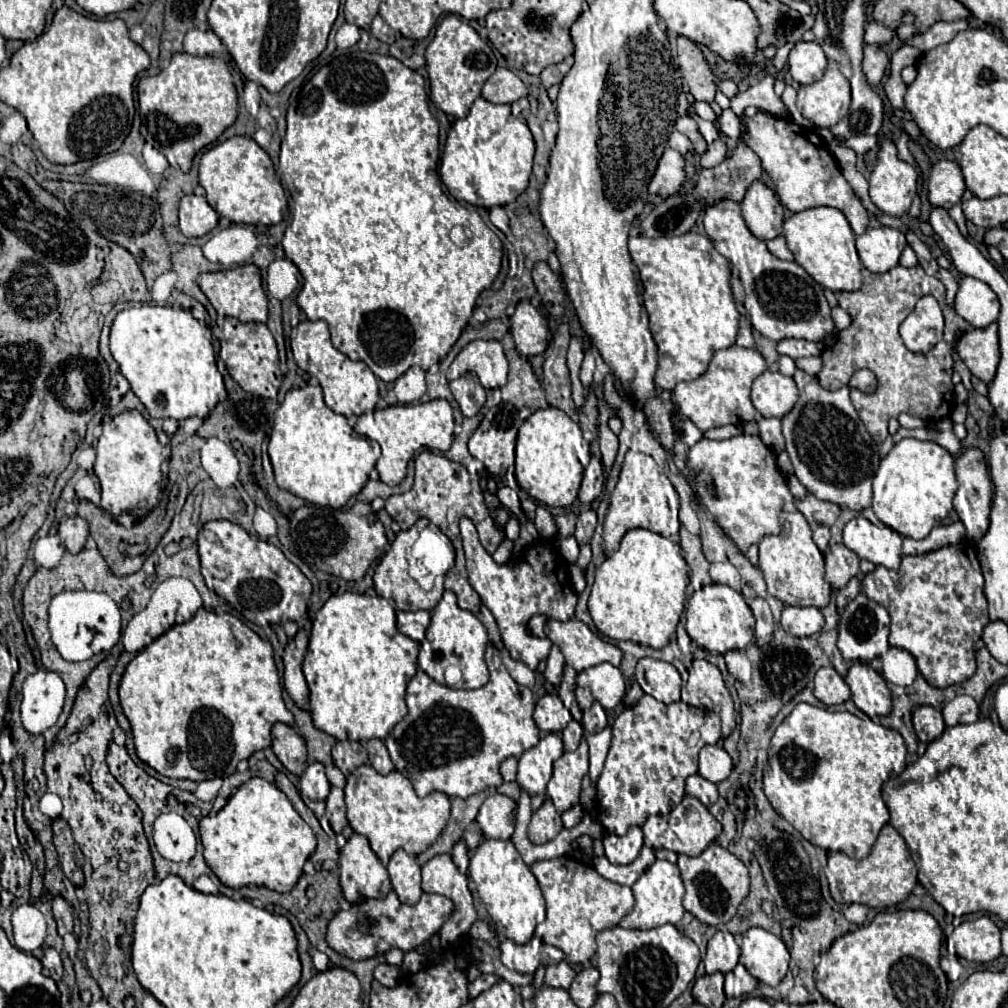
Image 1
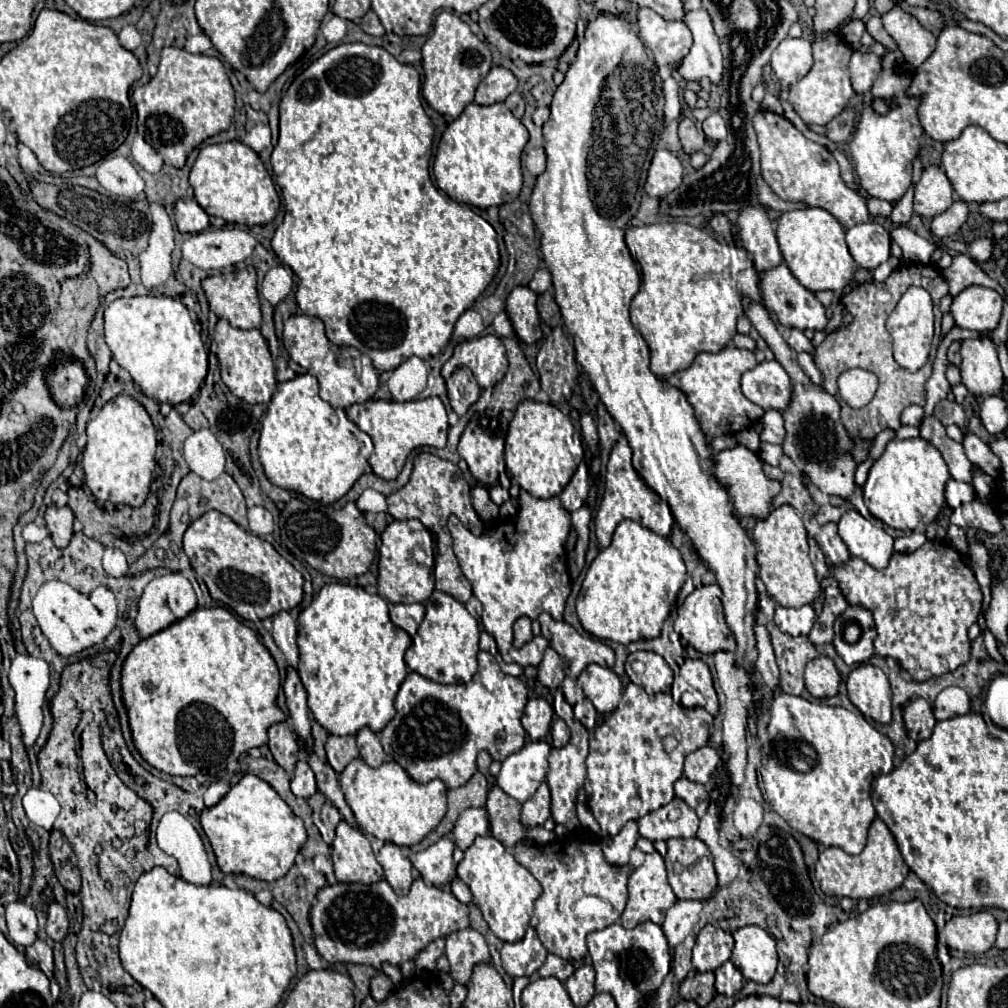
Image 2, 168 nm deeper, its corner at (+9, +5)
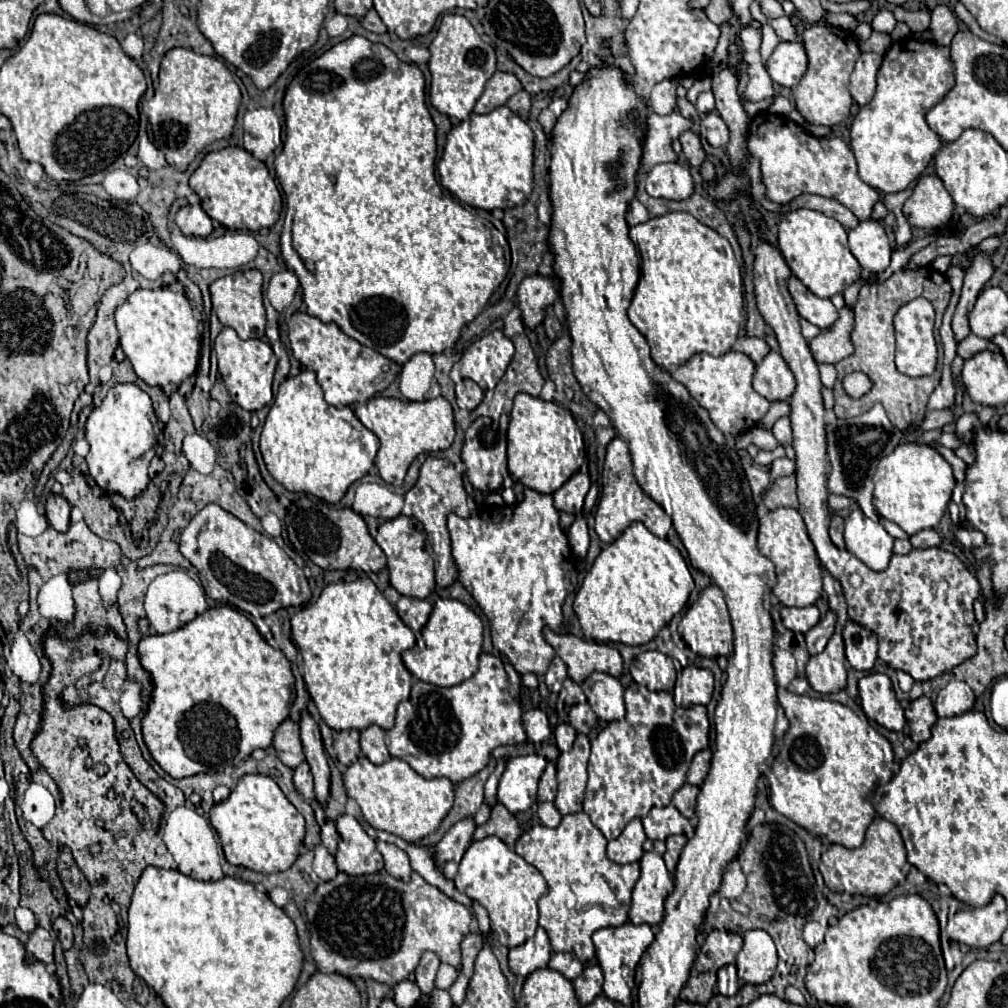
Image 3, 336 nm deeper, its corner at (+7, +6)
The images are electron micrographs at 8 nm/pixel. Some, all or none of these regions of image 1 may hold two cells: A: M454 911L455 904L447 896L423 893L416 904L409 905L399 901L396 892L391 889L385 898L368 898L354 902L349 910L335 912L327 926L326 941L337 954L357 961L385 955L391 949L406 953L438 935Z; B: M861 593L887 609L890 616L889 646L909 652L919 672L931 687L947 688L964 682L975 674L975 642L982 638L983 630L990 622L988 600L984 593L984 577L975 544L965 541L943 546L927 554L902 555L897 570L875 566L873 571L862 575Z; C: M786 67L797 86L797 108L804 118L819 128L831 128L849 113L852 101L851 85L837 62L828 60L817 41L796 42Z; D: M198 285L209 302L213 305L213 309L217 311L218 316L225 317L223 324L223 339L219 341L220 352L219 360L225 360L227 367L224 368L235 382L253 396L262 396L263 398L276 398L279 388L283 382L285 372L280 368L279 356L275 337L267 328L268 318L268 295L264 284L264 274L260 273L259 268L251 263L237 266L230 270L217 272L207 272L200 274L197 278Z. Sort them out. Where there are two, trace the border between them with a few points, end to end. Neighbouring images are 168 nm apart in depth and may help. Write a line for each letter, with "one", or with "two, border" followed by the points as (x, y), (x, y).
A: one
B: one
C: two, border (828, 60), (820, 78), (816, 81), (797, 86)
D: two, border (225, 317), (236, 317), (244, 322), (257, 321), (265, 323)

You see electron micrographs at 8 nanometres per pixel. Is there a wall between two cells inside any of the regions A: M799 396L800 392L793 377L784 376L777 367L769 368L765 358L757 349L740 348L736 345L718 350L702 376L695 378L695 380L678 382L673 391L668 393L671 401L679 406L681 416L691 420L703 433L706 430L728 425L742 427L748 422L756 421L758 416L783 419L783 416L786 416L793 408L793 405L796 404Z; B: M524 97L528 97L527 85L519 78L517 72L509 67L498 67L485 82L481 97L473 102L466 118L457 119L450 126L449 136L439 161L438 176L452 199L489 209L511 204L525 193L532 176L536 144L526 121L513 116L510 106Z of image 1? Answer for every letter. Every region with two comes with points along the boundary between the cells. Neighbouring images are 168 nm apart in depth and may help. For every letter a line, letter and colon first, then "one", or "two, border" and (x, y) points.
A: two, border (768, 367), (750, 385), (750, 402), (759, 415)
B: two, border (481, 97), (493, 103), (507, 103), (509, 105)

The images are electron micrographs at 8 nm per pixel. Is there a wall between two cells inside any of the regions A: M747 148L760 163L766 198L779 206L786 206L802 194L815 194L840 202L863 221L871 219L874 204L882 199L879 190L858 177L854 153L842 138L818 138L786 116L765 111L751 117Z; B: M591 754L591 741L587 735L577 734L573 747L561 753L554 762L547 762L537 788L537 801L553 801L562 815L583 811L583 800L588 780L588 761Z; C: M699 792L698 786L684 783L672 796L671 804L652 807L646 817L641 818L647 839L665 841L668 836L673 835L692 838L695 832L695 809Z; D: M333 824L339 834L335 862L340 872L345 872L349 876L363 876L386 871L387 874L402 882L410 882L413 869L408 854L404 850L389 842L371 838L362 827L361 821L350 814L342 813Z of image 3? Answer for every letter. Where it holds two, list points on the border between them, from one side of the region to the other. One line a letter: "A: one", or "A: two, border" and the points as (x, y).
A: one
B: two, border (555, 763), (556, 792), (554, 800)
C: two, border (671, 804), (682, 814), (693, 822)
D: two, border (377, 840), (376, 849), (382, 856), (385, 870)

